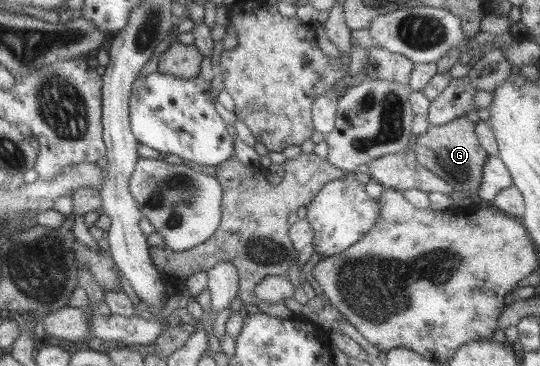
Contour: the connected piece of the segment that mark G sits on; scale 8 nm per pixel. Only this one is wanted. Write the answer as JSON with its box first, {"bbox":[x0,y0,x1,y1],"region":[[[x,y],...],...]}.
{"bbox":[410,116,488,198],"region":[[[465,116],[452,119],[440,126],[430,125],[426,132],[417,135],[410,147],[414,150],[414,158],[420,166],[424,166],[426,170],[430,170],[438,178],[448,182],[452,186],[452,191],[464,192],[466,196],[472,198],[477,195],[482,166],[488,156],[478,142],[474,127],[475,123]]]}

